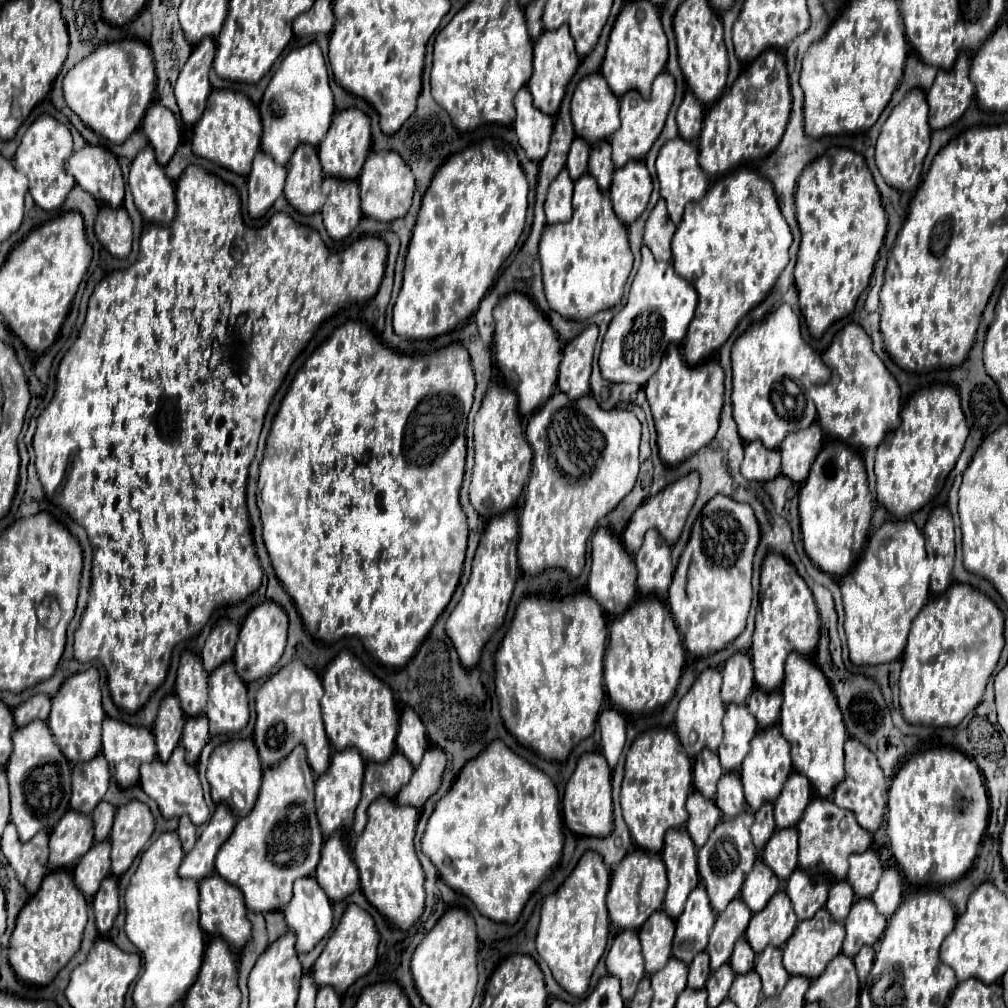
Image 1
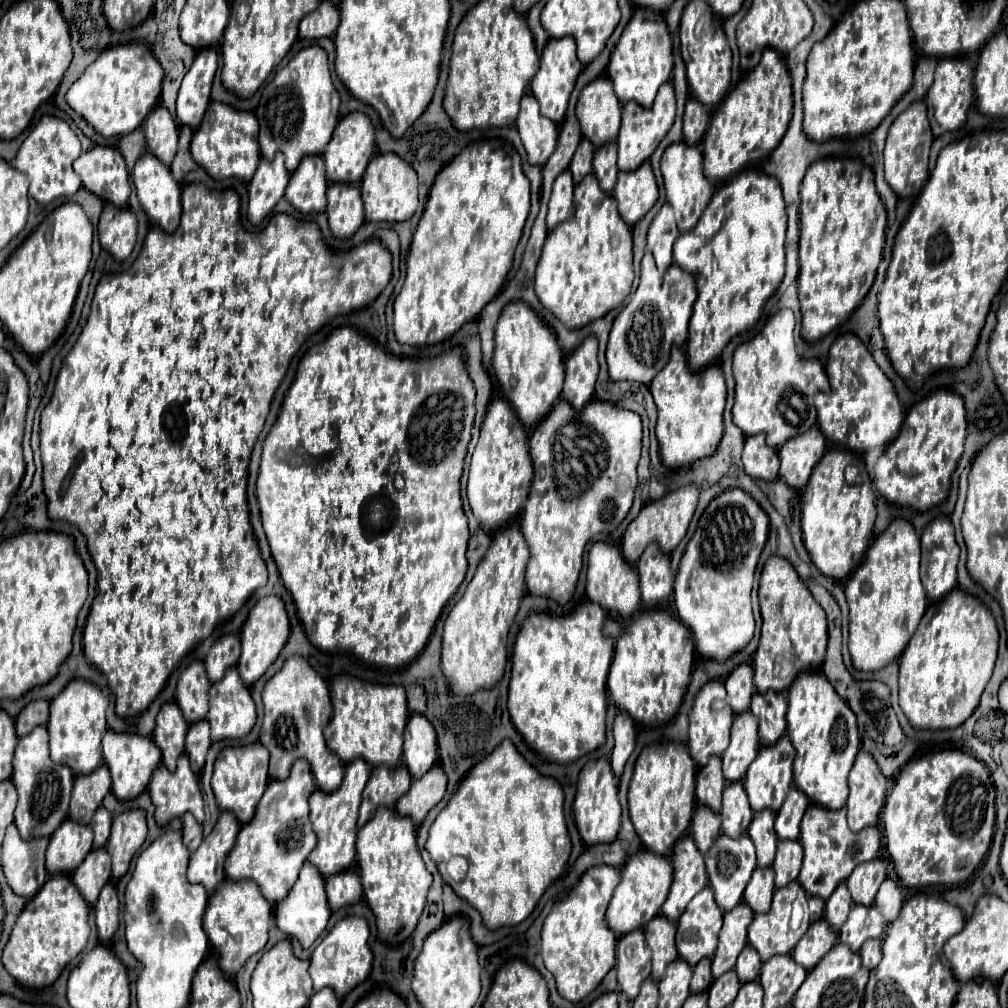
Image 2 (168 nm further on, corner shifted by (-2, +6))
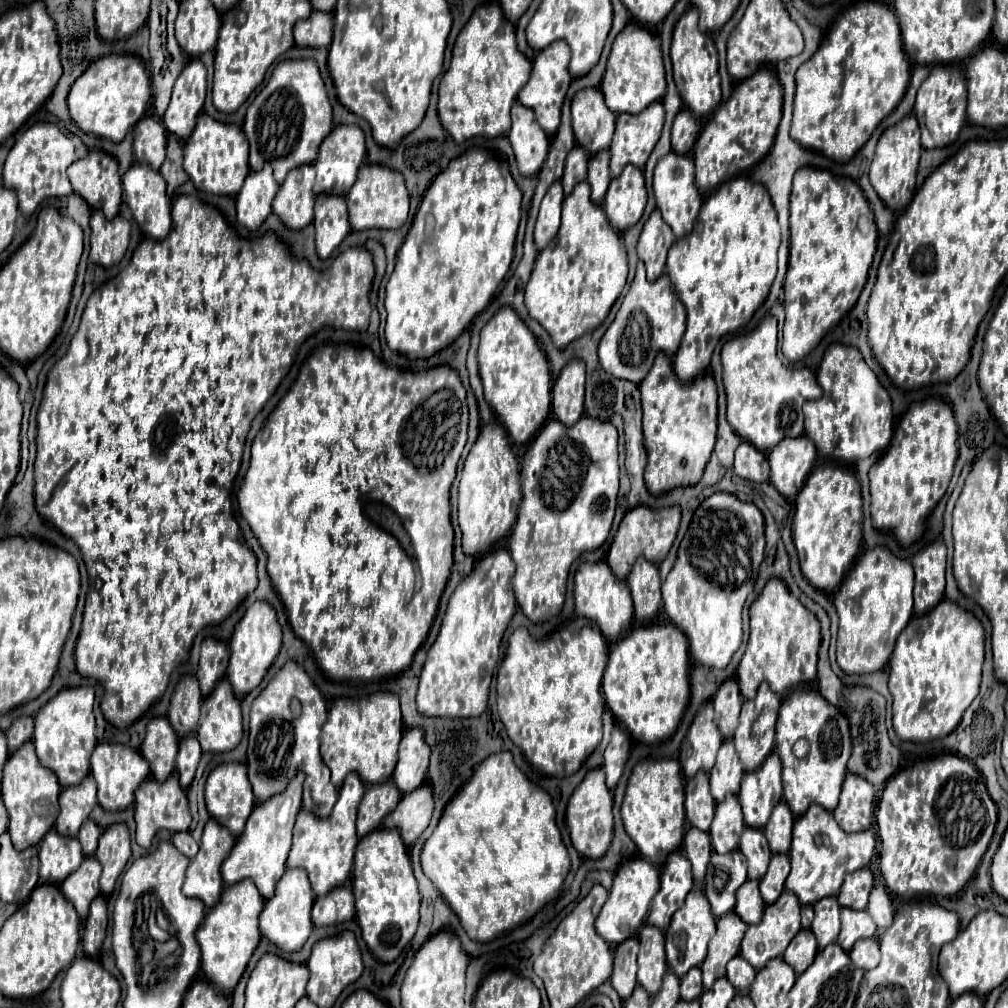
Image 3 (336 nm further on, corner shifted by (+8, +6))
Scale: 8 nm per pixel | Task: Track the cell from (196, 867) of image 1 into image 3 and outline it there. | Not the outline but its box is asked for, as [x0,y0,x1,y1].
[183,818,235,906]

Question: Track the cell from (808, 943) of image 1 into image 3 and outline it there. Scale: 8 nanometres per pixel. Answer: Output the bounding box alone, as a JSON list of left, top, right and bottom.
[783,928,817,974]

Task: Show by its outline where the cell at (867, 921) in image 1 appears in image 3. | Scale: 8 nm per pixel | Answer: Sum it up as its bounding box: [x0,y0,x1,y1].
[837,908,877,952]

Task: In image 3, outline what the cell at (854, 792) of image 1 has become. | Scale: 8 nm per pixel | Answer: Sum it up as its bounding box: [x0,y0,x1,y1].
[833,772,875,832]

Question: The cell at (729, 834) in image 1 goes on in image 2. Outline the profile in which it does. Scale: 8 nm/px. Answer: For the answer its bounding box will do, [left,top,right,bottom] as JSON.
[705,834,757,912]

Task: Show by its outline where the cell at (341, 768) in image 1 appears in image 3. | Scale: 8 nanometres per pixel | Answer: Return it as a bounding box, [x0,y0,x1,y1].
[287,772,365,896]

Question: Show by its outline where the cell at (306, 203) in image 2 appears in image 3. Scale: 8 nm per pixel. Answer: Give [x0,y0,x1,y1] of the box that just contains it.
[273,164,313,230]

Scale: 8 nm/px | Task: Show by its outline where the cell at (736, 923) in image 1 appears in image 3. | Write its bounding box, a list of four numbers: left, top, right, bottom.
[701,910,747,990]

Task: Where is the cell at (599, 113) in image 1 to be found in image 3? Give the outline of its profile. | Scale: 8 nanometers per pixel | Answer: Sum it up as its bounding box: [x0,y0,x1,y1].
[571,88,615,154]

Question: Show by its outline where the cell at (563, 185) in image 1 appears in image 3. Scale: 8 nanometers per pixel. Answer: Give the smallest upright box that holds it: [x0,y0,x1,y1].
[535,182,563,250]

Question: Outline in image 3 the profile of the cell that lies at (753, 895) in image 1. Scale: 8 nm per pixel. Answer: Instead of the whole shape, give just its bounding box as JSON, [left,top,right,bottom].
[735,880,765,924]

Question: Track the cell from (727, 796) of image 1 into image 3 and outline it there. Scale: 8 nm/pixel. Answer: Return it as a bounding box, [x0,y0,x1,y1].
[711,794,745,852]

